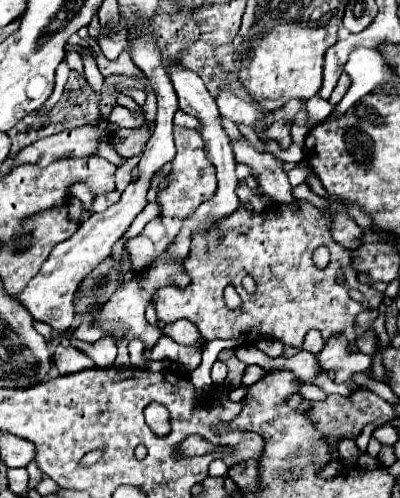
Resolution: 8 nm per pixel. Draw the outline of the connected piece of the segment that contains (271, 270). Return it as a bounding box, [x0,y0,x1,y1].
[156,202,380,348]

